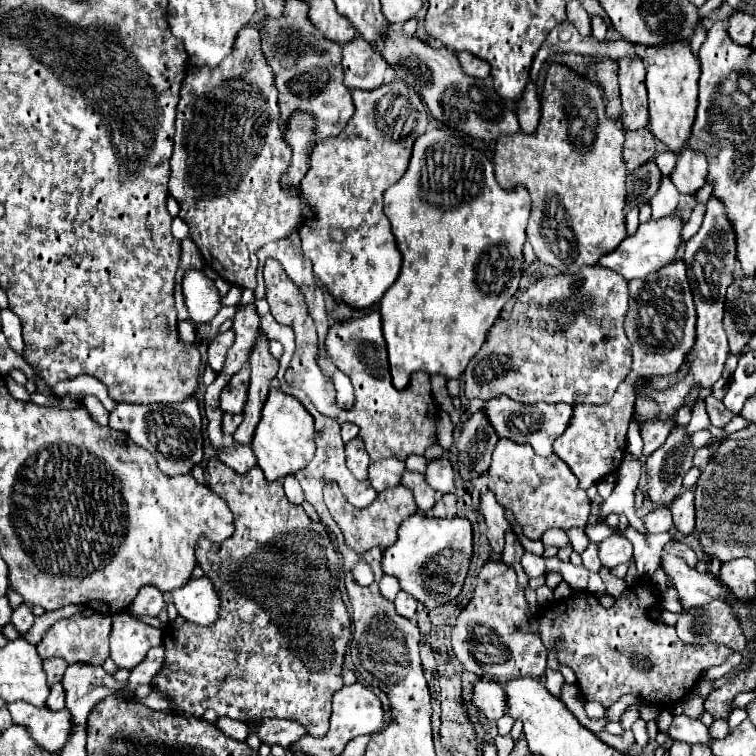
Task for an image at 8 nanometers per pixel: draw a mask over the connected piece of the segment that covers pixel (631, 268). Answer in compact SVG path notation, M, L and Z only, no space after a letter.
M673 212L669 216L663 216L659 220L649 220L645 224L639 224L637 232L633 236L627 236L611 254L607 254L605 258L599 260L601 266L611 268L615 272L619 272L621 276L625 276L627 280L633 278L647 278L653 272L659 272L661 268L677 262L683 258L683 250L681 246L685 244L685 240L681 238L681 230L683 230L683 218Z

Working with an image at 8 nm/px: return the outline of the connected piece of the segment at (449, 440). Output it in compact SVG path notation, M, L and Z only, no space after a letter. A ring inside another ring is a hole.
M441 412L439 420L437 420L437 444L445 452L449 452L449 448L453 444L453 424L449 420L449 414L445 414L445 412Z

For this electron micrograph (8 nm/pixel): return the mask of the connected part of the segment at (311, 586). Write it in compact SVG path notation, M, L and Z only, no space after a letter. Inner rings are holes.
M211 458L207 464L207 472L209 472L209 486L213 492L221 494L221 498L225 498L227 506L233 512L235 518L235 532L233 536L229 536L227 540L223 540L221 544L217 542L209 542L209 540L201 540L197 542L197 562L203 568L205 576L211 578L213 586L217 588L217 592L221 594L221 614L219 620L213 626L197 626L193 622L187 622L185 618L177 616L175 620L169 622L169 626L163 630L163 648L165 648L165 666L161 668L161 674L157 680L153 680L153 688L161 690L163 694L167 694L177 706L177 710L181 710L183 716L197 716L201 718L203 712L207 708L213 708L219 716L229 716L235 720L263 720L263 718L287 718L293 720L297 724L301 724L311 736L325 736L329 730L329 716L331 716L331 696L335 690L339 690L343 686L343 678L341 678L341 666L343 666L343 656L345 656L345 646L351 638L351 620L349 620L349 612L343 604L341 598L341 590L337 586L339 582L339 570L341 570L341 560L339 560L339 552L337 546L331 540L329 530L321 524L311 520L305 510L301 506L295 506L287 500L285 492L283 492L283 482L271 482L267 484L261 468L253 468L247 474L237 474L233 472L229 466L225 466L219 458Z

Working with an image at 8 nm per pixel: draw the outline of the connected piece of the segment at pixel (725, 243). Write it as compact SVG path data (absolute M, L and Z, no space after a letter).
M711 196L707 202L707 212L705 212L701 230L685 246L685 264L687 264L695 306L697 306L697 342L689 352L689 358L693 358L693 374L685 378L685 382L679 382L677 386L673 386L669 394L657 394L657 402L663 416L667 416L669 412L681 406L693 382L701 382L703 388L713 386L721 378L725 360L729 356L727 336L725 336L721 318L723 318L725 290L733 282L733 270L737 266L737 236L731 220L725 216L725 204L715 196Z

